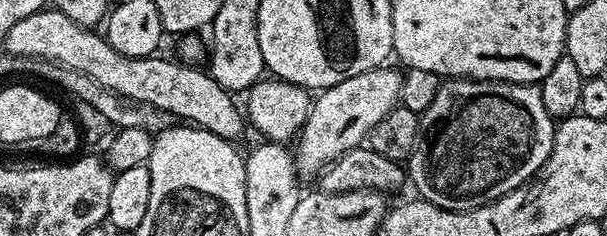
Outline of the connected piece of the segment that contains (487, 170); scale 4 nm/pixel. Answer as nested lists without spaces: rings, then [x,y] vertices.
[[[453,79],[441,82],[438,89],[438,97],[430,101],[430,109],[426,109],[420,116],[420,137],[416,141],[416,148],[412,151],[412,158],[407,160],[406,171],[410,176],[410,183],[416,186],[415,194],[422,199],[428,199],[434,205],[451,211],[469,211],[475,207],[486,205],[522,185],[539,172],[540,166],[550,157],[554,137],[556,136],[557,124],[546,113],[546,105],[542,105],[539,86],[531,83],[497,83],[495,81],[477,81],[474,79]]]

